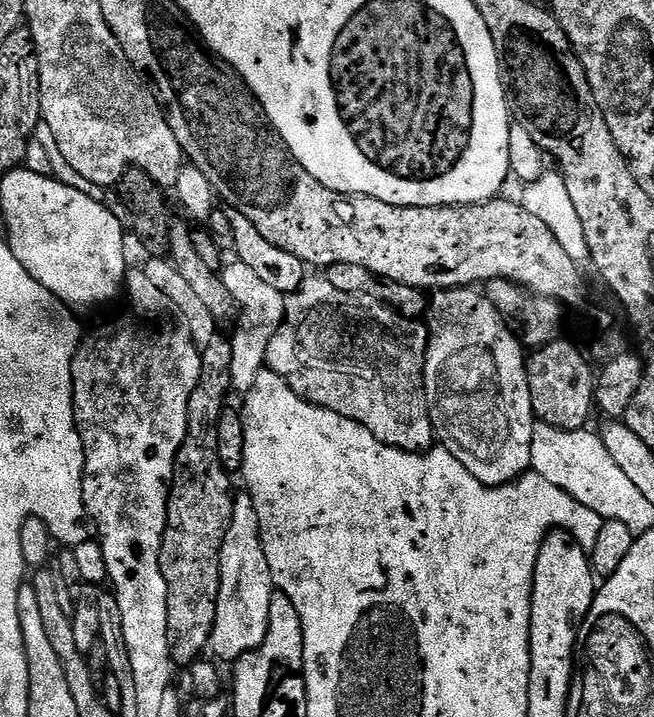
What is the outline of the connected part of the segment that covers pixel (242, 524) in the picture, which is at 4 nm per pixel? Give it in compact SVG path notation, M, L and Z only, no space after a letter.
M247 494L237 495L232 502L230 530L226 530L220 555L220 593L210 641L210 652L217 656L212 655L217 661L235 662L247 652L262 646L268 633L273 591L272 575L266 562L266 550L260 541L260 523L254 502Z

